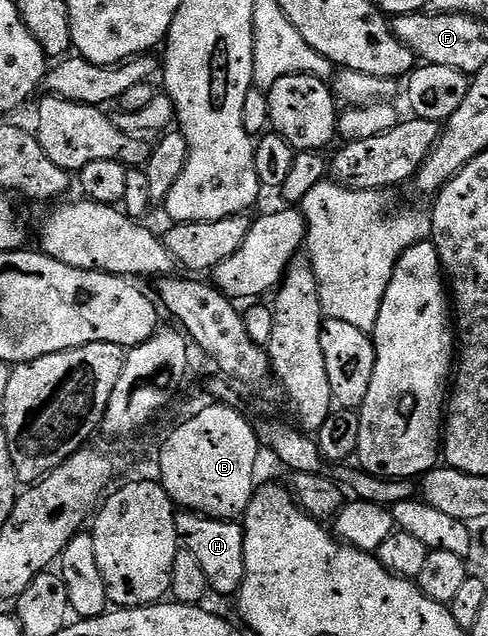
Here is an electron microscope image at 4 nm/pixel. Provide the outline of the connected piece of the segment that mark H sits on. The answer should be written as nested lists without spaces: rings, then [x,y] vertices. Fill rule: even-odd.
[[[180,509],[175,516],[175,527],[182,549],[193,552],[205,571],[210,593],[238,595],[243,587],[245,572],[245,536],[238,521],[225,518],[209,518],[193,510]]]

